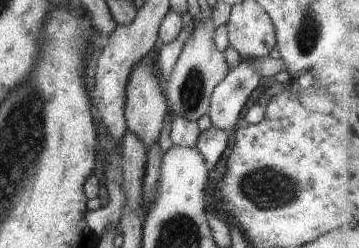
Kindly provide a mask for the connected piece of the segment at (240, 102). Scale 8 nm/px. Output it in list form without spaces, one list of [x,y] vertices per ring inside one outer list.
[[[241,57],[240,63],[228,70],[223,81],[213,90],[208,111],[213,126],[230,133],[241,124],[239,113],[259,86],[259,81],[263,81],[263,77],[253,68],[253,62]]]

